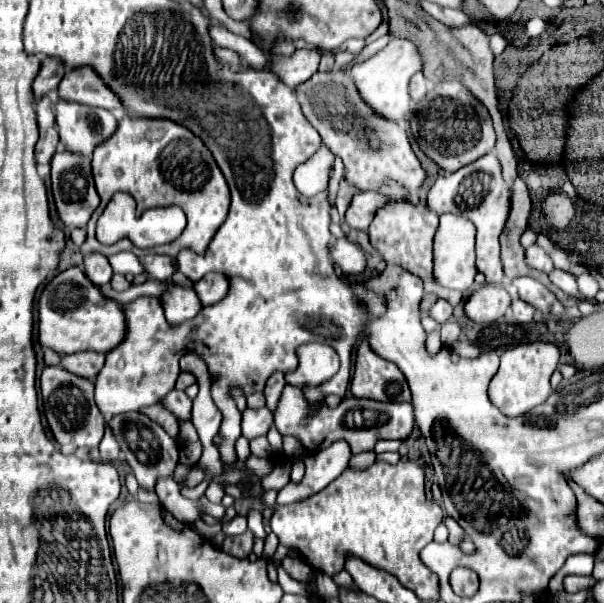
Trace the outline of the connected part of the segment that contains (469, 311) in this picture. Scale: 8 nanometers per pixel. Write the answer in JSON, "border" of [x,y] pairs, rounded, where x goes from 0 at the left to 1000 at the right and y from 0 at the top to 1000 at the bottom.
{"border":[[[798,473],[772,499],[772,522],[791,536],[828,529],[844,509],[844,489],[831,473]]]}

